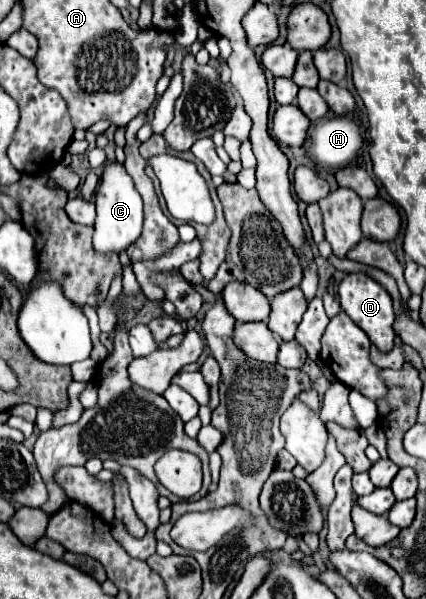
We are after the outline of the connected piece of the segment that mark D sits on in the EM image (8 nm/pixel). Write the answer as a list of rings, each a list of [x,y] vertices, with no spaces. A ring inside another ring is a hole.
[[[357,272],[357,274],[347,274],[341,280],[337,292],[339,292],[341,308],[347,312],[347,316],[369,336],[369,340],[381,352],[389,352],[393,348],[393,342],[395,342],[395,332],[393,332],[395,312],[393,312],[391,296],[387,294],[387,290],[379,282],[375,282],[373,278],[365,276],[363,272]]]

